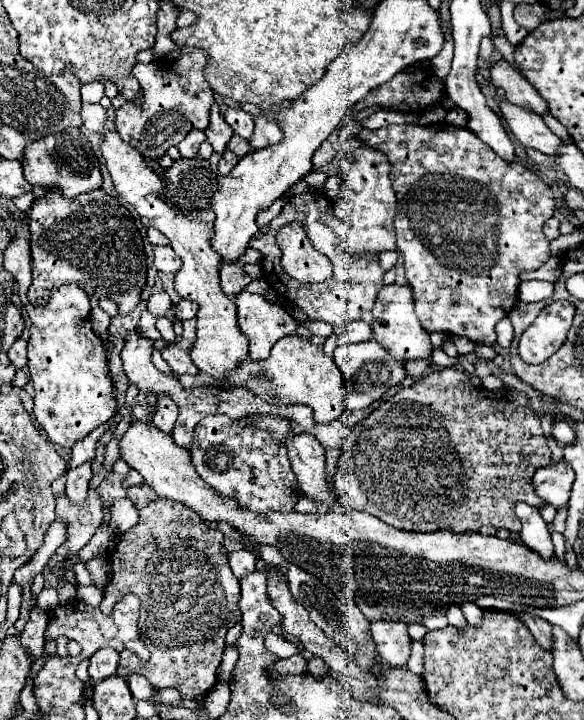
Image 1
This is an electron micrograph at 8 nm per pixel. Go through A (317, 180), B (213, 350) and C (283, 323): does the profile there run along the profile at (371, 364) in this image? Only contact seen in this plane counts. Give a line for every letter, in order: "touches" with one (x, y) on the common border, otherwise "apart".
A: apart
B: apart
C: apart

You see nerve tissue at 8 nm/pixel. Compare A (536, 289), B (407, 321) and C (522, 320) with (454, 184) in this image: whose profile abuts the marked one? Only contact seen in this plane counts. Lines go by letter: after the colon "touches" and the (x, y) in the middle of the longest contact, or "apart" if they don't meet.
A: touches (517, 291)
B: touches (415, 310)
C: touches (513, 309)

